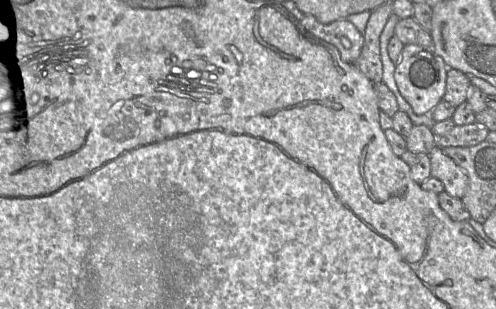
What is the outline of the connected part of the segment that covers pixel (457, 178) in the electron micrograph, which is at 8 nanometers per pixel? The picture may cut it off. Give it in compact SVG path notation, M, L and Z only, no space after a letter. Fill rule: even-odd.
M439 146L433 148L428 155L431 162L431 176L443 183L444 191L449 195L462 199L468 189L468 177L464 170Z

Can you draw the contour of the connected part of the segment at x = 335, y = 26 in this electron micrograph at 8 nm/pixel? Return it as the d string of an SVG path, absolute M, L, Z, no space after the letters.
M305 14L300 22L312 35L334 45L347 63L355 63L364 44L363 34L347 19L322 24L314 16Z

